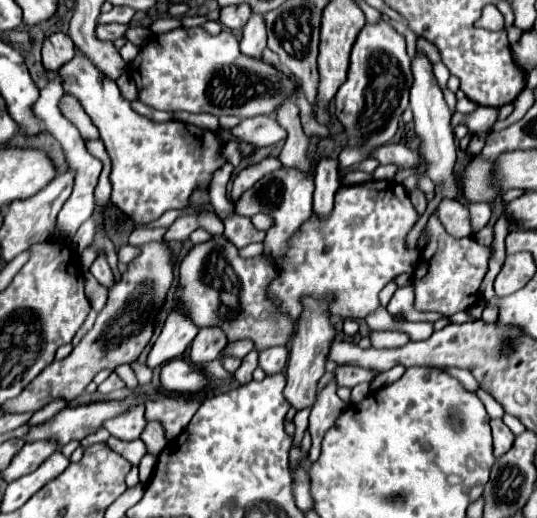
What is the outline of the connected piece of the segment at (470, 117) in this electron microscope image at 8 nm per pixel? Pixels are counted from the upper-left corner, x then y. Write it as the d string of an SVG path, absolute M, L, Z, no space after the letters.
M479 106L473 114L462 114L455 112L452 116L452 126L459 124L465 125L470 132L477 134L483 130L489 130L497 120L497 108L489 108L489 106Z

